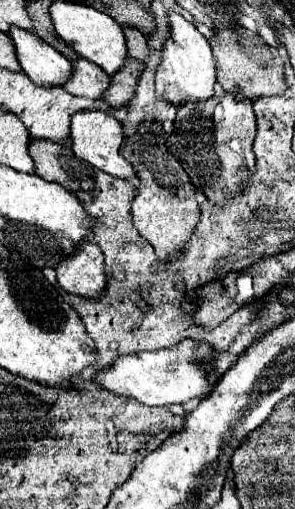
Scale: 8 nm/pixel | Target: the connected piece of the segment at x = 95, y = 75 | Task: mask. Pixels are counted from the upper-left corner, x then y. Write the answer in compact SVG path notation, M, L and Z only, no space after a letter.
M84 58L72 62L72 66L74 66L74 74L64 84L64 90L70 92L72 96L82 96L82 98L90 98L90 100L102 98L106 88L110 86L110 76L106 72L102 72L102 68L98 68L96 64L88 62Z

